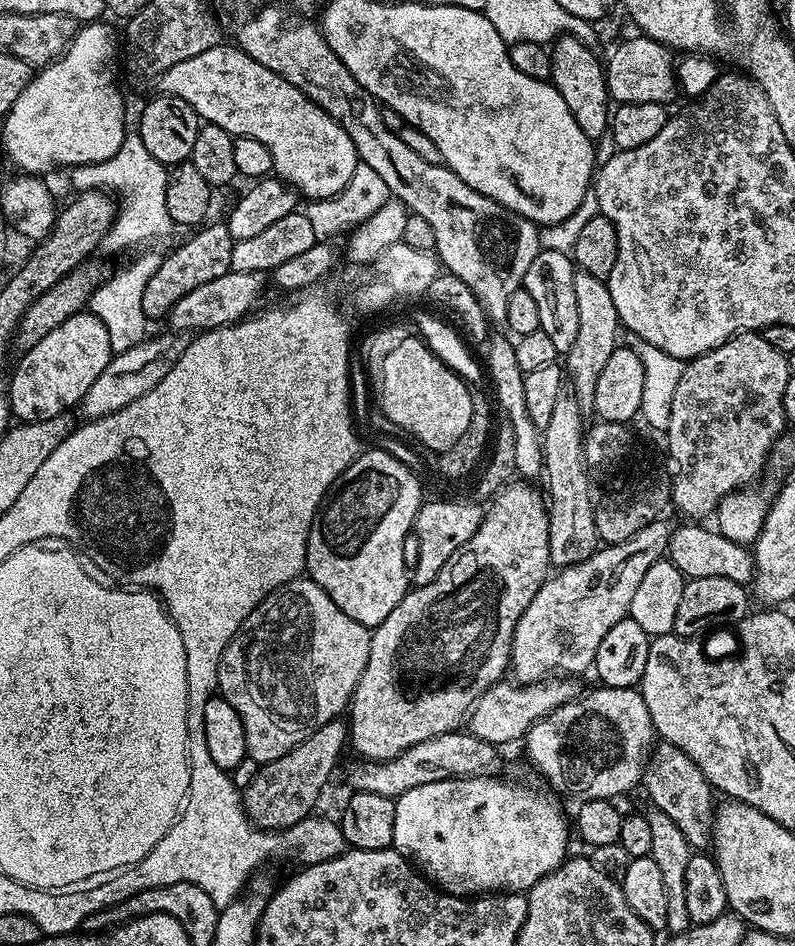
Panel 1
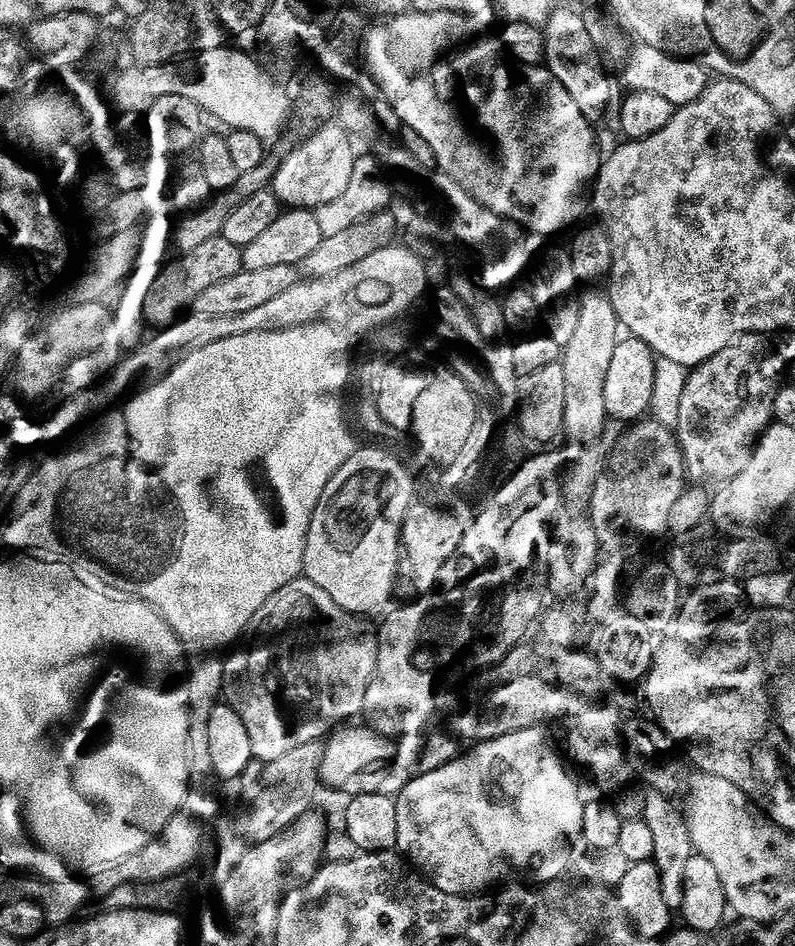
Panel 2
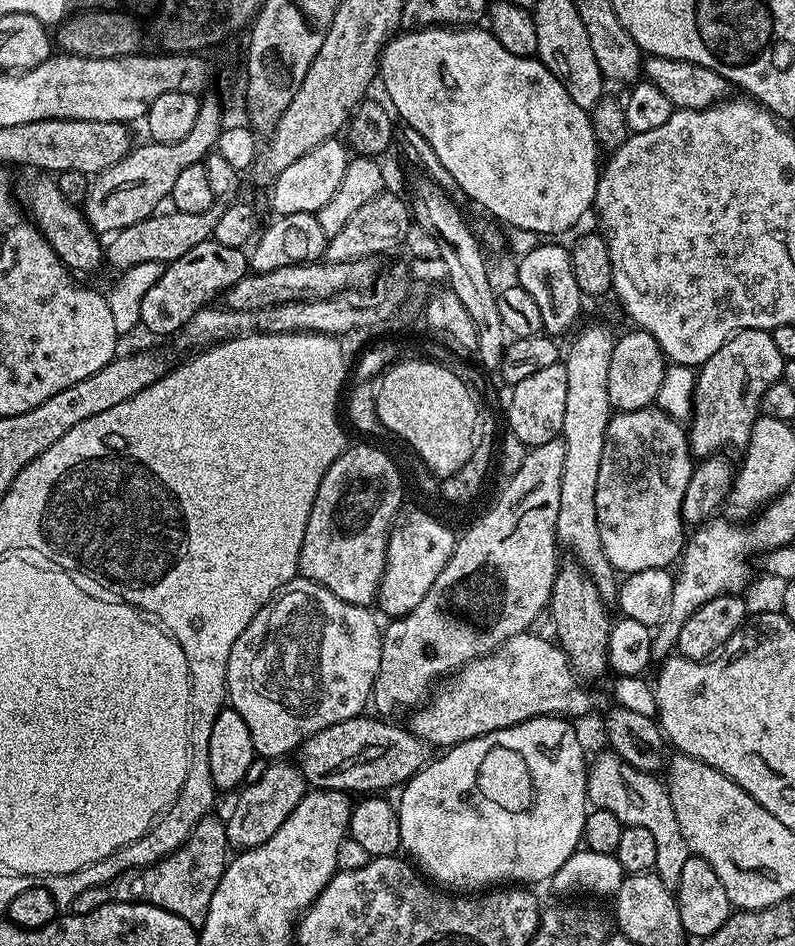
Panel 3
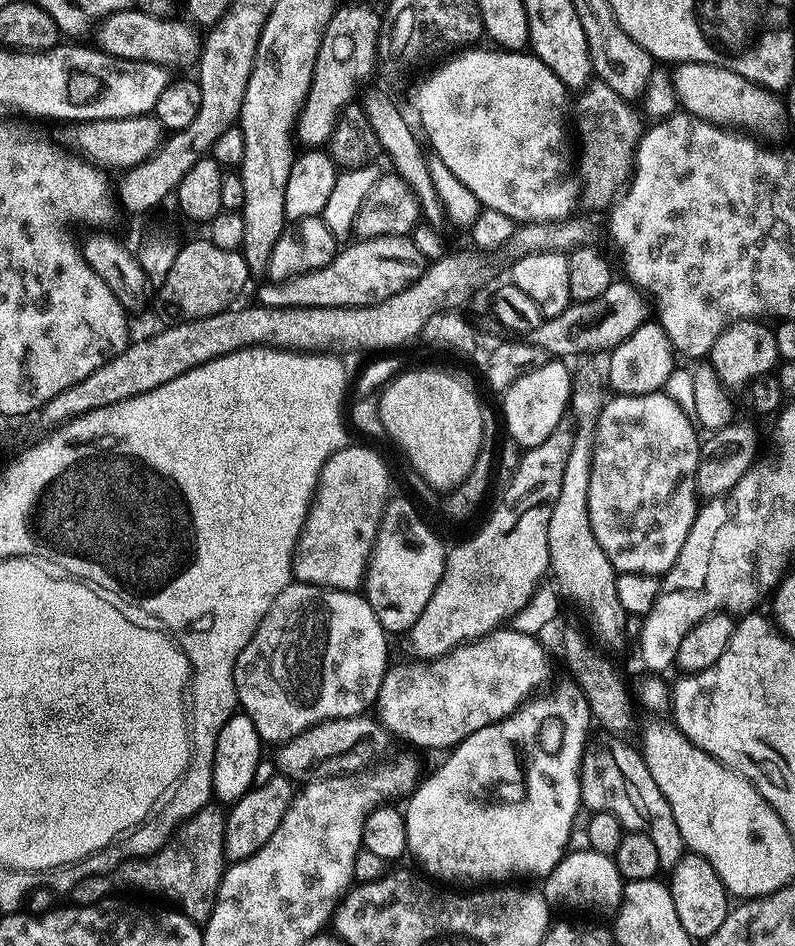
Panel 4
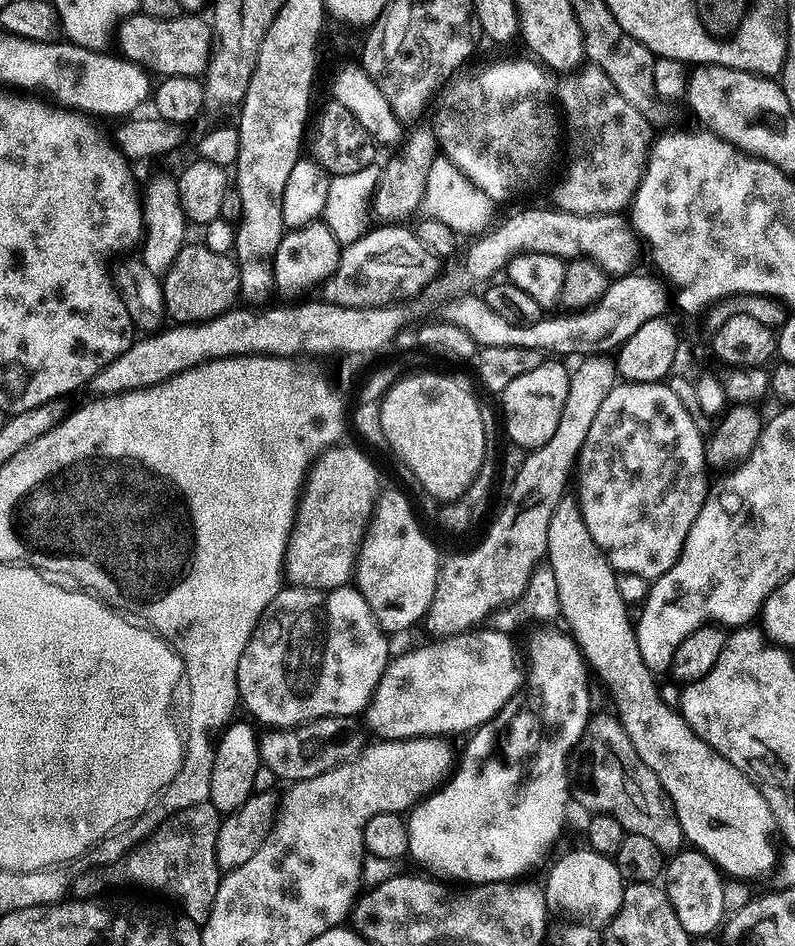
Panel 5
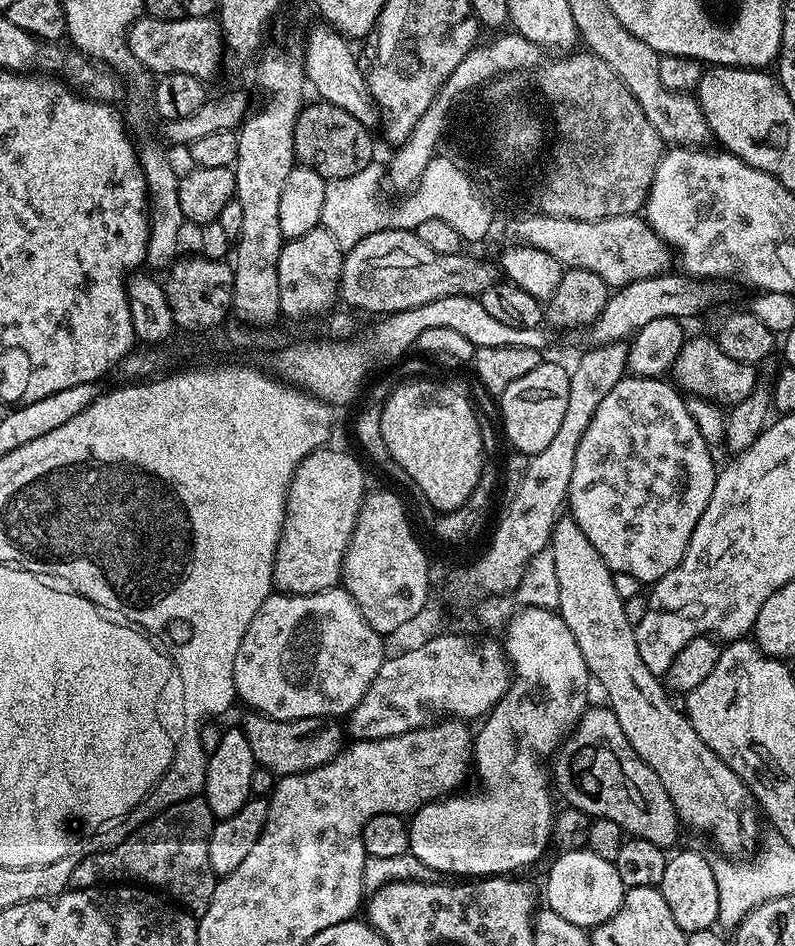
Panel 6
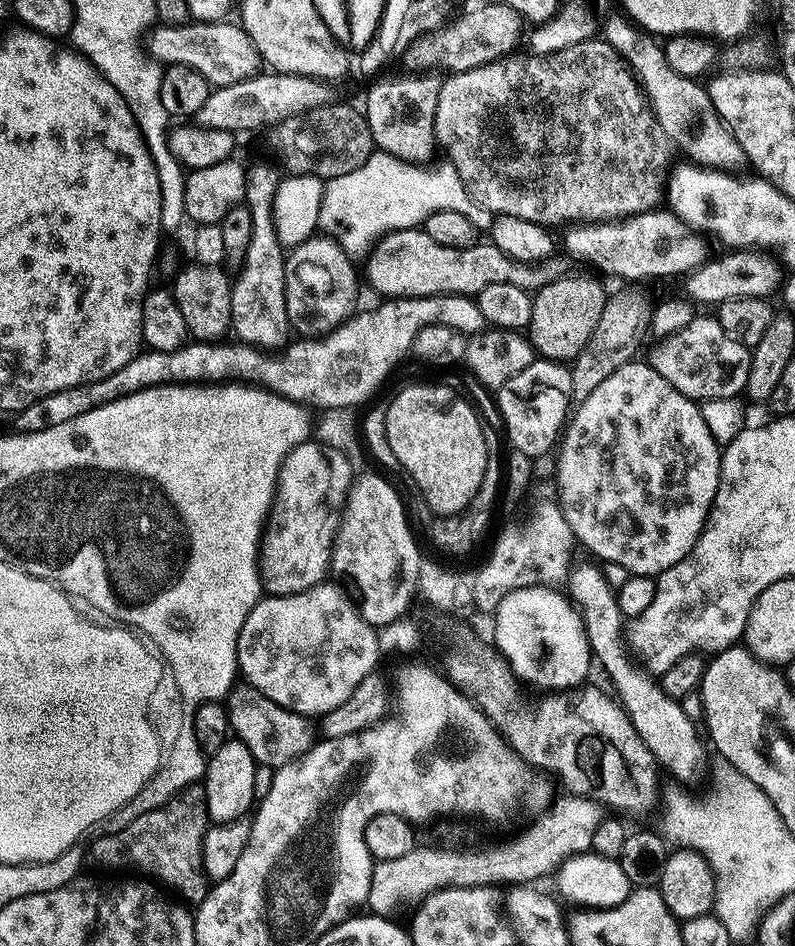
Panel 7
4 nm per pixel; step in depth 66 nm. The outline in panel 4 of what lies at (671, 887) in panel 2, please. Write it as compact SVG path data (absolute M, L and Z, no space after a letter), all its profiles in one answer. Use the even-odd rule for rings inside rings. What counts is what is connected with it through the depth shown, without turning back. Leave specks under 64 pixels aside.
M604 738L608 740L600 740L595 744L595 742L589 743L584 750L584 763L582 765L582 804L585 809L589 808L592 812L613 812L616 815L615 823L619 827L629 831L629 832L645 832L650 834L650 838L654 838L654 846L658 849L658 862L660 863L661 869L670 870L673 866L681 860L682 857L686 855L686 849L684 847L684 839L682 834L678 830L678 822L674 822L674 810L670 810L670 802L666 802L666 798L662 794L662 790L658 790L658 782L654 782L654 778L650 774L650 770L646 766L643 755L639 751L636 752L634 749L630 748L628 745L623 744L623 739L620 738Z

